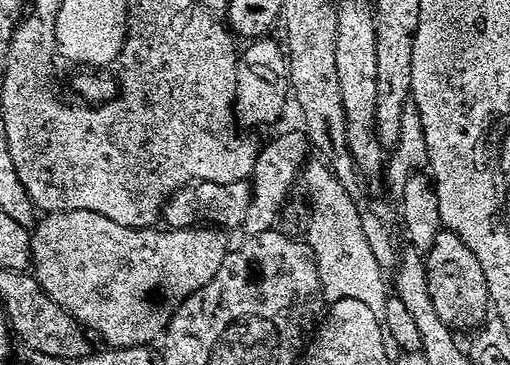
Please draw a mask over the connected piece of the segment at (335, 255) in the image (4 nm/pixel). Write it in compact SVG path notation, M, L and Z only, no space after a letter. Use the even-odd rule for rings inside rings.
M308 164L305 169L305 177L307 173L307 189L311 192L311 226L307 229L307 237L305 236L306 244L310 245L311 252L315 254L315 262L317 263L317 267L319 268L319 282L323 285L323 296L326 298L328 302L336 301L337 299L357 299L360 303L368 303L369 295L367 295L367 265L369 266L369 254L367 251L367 244L365 243L365 235L361 231L361 223L359 222L360 208L355 207L354 203L351 202L352 194L348 192L346 189L342 189L335 180L334 177L331 176L331 170L324 167L322 164L319 165L311 165Z

